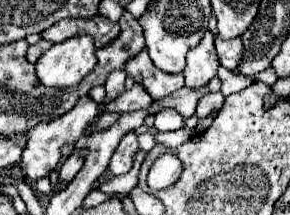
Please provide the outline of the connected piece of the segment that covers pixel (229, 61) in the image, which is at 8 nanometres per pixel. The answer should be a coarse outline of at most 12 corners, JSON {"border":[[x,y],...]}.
{"border":[[215,39],[219,63],[235,69],[243,59],[243,39]]}

